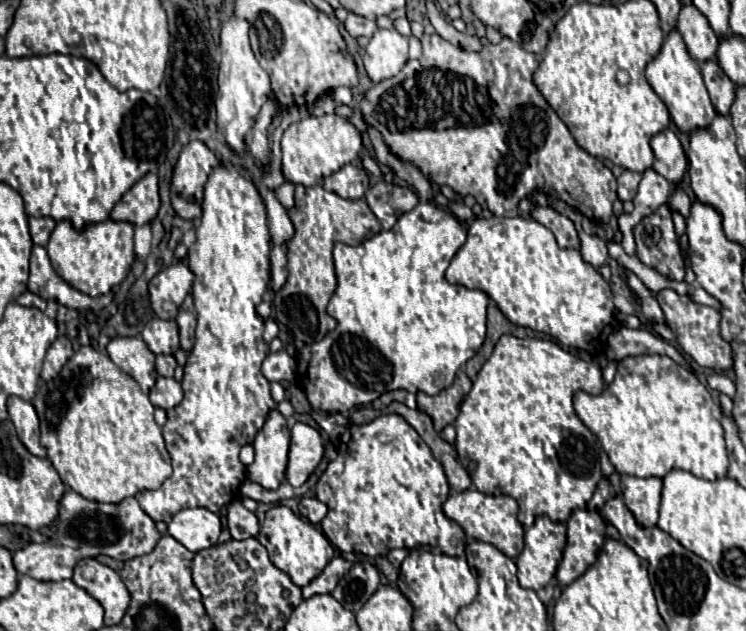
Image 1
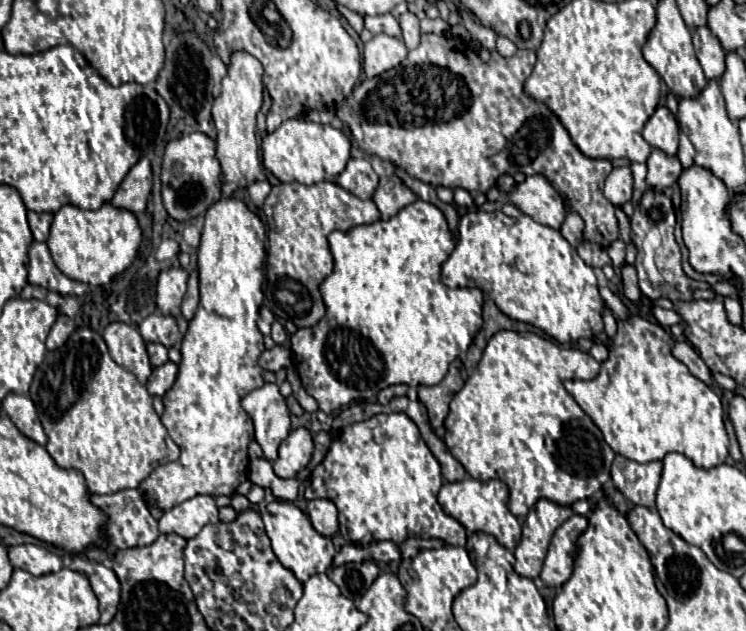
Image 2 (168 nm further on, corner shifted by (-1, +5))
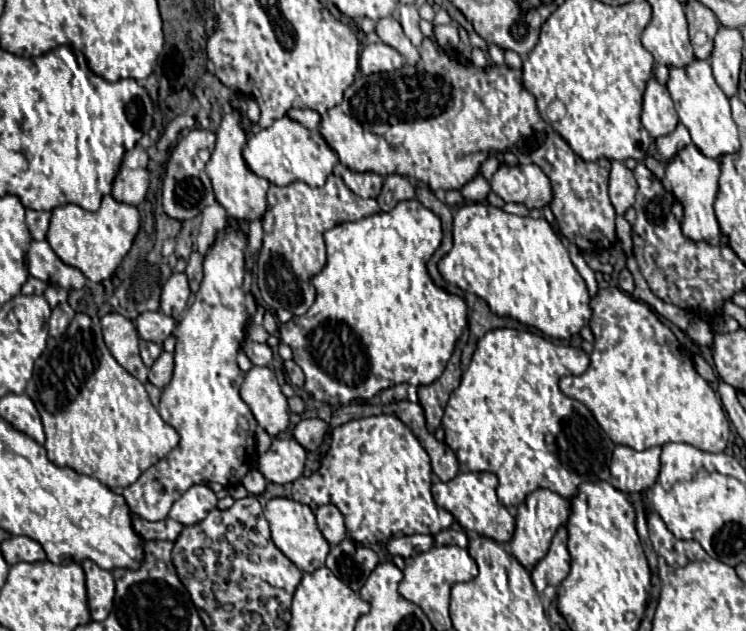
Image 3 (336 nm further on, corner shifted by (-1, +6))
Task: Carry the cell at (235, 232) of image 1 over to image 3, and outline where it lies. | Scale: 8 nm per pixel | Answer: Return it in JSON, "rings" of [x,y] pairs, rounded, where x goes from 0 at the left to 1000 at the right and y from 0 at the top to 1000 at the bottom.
{"rings":[[[310,355],[277,396],[272,406],[269,456],[232,529],[237,539],[235,586],[229,605],[218,615],[213,656],[237,681],[243,700],[218,729],[194,745],[181,767],[165,777],[176,811],[194,824],[210,827],[224,821],[235,796],[235,777],[243,783],[269,764],[318,770],[328,751],[345,739],[347,723],[339,697],[345,669],[320,628],[328,590],[318,580],[328,520],[345,494],[342,472],[326,460],[331,380],[331,371]]]}

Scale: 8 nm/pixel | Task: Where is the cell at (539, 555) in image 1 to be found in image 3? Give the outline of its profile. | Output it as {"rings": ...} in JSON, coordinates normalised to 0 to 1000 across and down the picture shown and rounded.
{"rings":[[[723,773],[704,789],[704,796],[693,805],[693,830],[690,830],[690,846],[685,856],[685,878],[693,884],[693,891],[704,903],[712,906],[717,894],[733,878],[739,853],[744,849],[747,837],[763,824],[763,818],[765,818],[763,792],[739,777]]]}

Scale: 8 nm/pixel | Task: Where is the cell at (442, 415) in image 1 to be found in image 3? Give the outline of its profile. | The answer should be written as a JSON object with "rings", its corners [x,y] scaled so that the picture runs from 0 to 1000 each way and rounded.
{"rings":[[[605,571],[588,602],[560,615],[560,635],[567,643],[575,685],[583,685],[583,678],[591,675],[591,662],[594,662],[594,650],[599,643],[602,624],[615,612],[615,602],[618,602],[615,574]]]}

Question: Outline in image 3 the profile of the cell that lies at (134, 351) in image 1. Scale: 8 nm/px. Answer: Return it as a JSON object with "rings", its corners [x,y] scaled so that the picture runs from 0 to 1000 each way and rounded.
{"rings":[[[143,498],[135,504],[138,536],[151,567],[186,605],[197,605],[200,583],[186,564],[186,529],[176,507],[162,498]]]}

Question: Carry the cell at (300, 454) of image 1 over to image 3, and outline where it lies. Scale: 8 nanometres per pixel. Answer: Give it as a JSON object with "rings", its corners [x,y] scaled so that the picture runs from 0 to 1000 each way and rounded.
{"rings":[[[369,694],[363,710],[347,726],[347,745],[353,748],[355,758],[361,758],[369,767],[395,764],[406,751],[409,726],[412,726],[412,716],[409,716],[409,710],[395,694]]]}

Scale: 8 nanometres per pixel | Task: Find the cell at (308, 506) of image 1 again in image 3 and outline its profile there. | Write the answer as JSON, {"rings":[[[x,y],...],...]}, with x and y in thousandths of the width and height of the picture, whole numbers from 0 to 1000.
{"rings":[[[428,802],[422,808],[422,821],[425,821],[425,834],[428,834],[430,846],[436,849],[436,856],[441,862],[454,862],[462,853],[460,815],[454,815],[454,808],[449,808],[449,802]]]}

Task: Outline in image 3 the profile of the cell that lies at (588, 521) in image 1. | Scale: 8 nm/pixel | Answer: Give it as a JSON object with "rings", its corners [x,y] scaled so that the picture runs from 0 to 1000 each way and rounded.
{"rings":[[[757,834],[749,837],[739,859],[739,868],[728,887],[712,906],[712,916],[723,935],[731,929],[747,929],[764,906],[764,880],[760,872],[761,845]]]}

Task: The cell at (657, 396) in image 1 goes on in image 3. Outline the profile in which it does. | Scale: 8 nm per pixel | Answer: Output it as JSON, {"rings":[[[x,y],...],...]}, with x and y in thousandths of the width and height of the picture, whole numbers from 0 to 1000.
{"rings":[[[830,456],[803,460],[803,466],[792,475],[792,488],[792,523],[798,529],[792,577],[779,596],[752,599],[752,621],[784,640],[822,704],[835,704],[849,713],[867,713],[894,700],[918,700],[953,719],[969,716],[977,700],[977,666],[966,631],[932,590],[926,564],[913,552],[897,517],[891,517],[865,479],[851,475],[846,466]]]}

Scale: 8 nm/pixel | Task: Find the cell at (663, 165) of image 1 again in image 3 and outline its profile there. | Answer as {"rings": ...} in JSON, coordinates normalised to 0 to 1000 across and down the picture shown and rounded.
{"rings":[[[878,124],[867,130],[867,143],[862,149],[862,200],[873,212],[873,219],[894,216],[910,197],[908,177],[902,171],[902,158],[891,136],[886,136]]]}

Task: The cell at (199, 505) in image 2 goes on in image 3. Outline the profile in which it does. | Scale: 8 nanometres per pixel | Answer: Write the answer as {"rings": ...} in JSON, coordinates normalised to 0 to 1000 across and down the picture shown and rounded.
{"rings":[[[256,770],[229,805],[227,821],[243,827],[245,834],[259,834],[269,827],[291,802],[291,786],[277,770]]]}

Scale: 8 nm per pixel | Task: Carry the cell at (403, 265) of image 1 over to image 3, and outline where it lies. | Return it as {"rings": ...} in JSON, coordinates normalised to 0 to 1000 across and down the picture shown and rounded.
{"rings":[[[546,317],[546,320],[535,320],[524,336],[508,336],[508,339],[500,339],[500,342],[492,342],[492,345],[484,345],[479,352],[462,352],[462,355],[454,355],[444,365],[436,368],[436,384],[438,384],[438,418],[436,425],[420,437],[420,453],[425,456],[425,475],[422,482],[412,491],[409,501],[395,501],[390,504],[385,513],[374,513],[374,536],[379,545],[390,548],[393,555],[393,571],[403,580],[403,586],[409,590],[409,612],[406,612],[406,621],[422,634],[430,634],[430,637],[438,637],[444,643],[454,643],[454,640],[468,640],[471,634],[479,634],[479,631],[487,631],[487,634],[495,634],[500,631],[503,624],[508,624],[511,618],[516,615],[524,615],[529,609],[554,609],[554,612],[564,612],[564,609],[578,609],[583,605],[605,561],[607,561],[607,552],[613,545],[613,539],[618,536],[621,523],[626,520],[626,482],[621,472],[610,469],[610,466],[602,466],[597,460],[591,460],[588,453],[580,450],[580,444],[575,441],[575,431],[572,431],[572,415],[578,412],[578,406],[583,403],[583,396],[588,393],[594,380],[594,368],[591,368],[591,352],[588,345],[572,333],[562,317]]]}

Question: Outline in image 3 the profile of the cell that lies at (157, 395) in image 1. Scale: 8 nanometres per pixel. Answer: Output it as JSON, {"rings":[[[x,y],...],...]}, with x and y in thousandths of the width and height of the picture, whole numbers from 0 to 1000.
{"rings":[[[218,558],[200,583],[200,605],[210,615],[218,615],[227,609],[229,596],[232,596],[232,561]]]}

